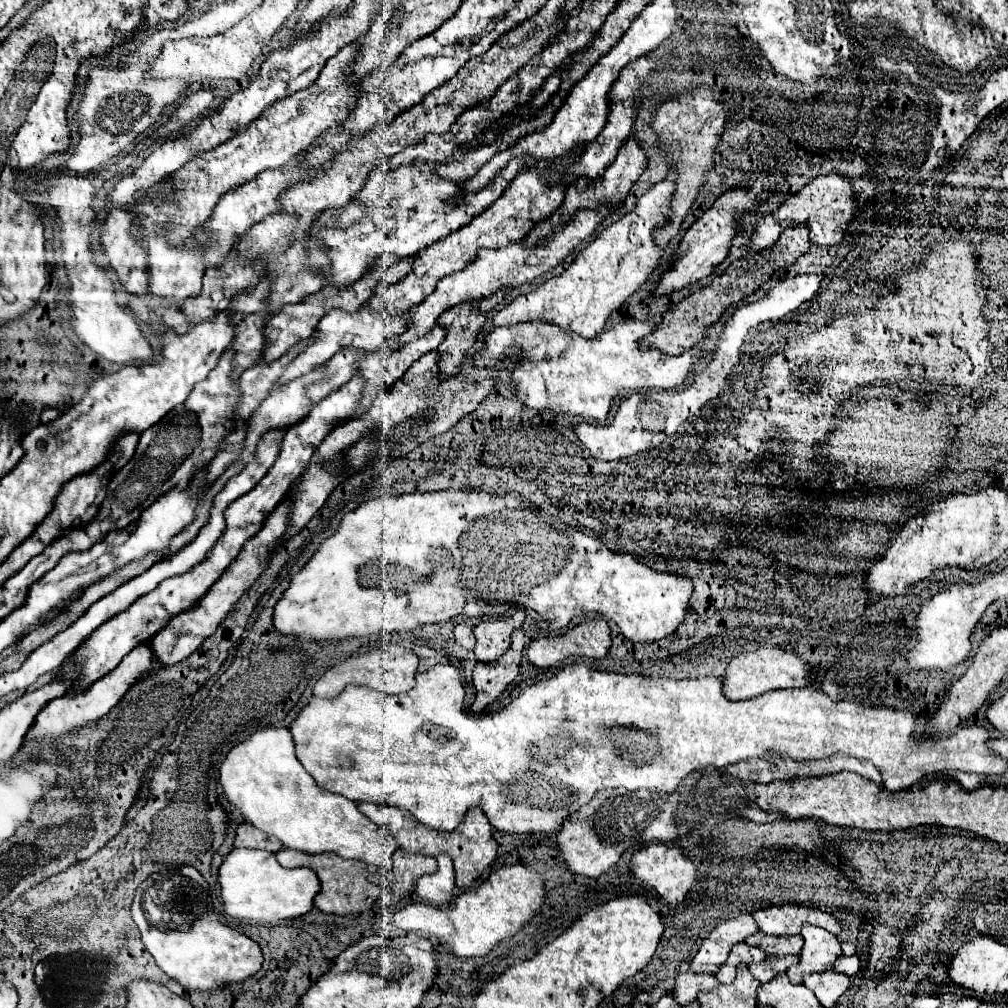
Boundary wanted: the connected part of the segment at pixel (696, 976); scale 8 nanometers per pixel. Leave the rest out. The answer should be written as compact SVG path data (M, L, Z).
M689 970L677 976L671 994L675 1001L683 1006L693 1002L699 992L712 990L718 985L719 982L714 974L695 973Z

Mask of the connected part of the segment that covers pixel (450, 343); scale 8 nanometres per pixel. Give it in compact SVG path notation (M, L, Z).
M505 288L485 300L475 300L467 304L459 304L449 308L437 320L441 326L447 328L447 338L439 346L439 366L443 374L457 374L465 356L463 350L471 350L477 342L477 334L483 328L485 314L493 310L505 298Z

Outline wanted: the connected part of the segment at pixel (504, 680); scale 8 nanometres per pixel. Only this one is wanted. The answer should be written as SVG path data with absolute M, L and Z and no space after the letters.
M515 630L511 640L513 640L511 650L507 650L499 660L489 662L489 664L477 662L473 670L473 686L477 690L475 706L479 708L489 706L519 674L523 642L525 642L523 630Z

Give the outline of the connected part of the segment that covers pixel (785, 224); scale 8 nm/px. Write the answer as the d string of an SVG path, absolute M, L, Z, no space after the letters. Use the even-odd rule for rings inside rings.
M829 174L829 176L815 176L801 192L789 196L775 212L763 216L757 224L757 230L751 238L751 246L749 250L765 250L769 246L773 246L779 240L779 234L789 228L789 226L799 226L803 222L807 222L809 232L811 232L811 240L817 246L831 246L841 242L843 230L845 226L851 222L851 218L859 212L859 202L855 198L855 190L851 186L851 178L847 176L839 176L839 174Z

